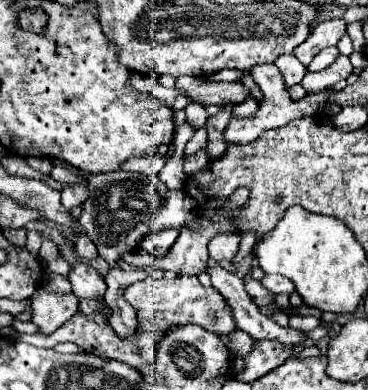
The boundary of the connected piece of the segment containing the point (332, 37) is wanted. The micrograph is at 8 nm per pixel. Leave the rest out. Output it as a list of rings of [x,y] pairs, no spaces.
[[[326,20],[326,22],[320,22],[310,38],[306,38],[306,42],[302,42],[300,46],[296,46],[294,54],[296,58],[308,66],[310,60],[322,50],[322,48],[328,48],[328,46],[336,46],[336,42],[342,38],[342,34],[346,32],[346,22],[344,20]]]

